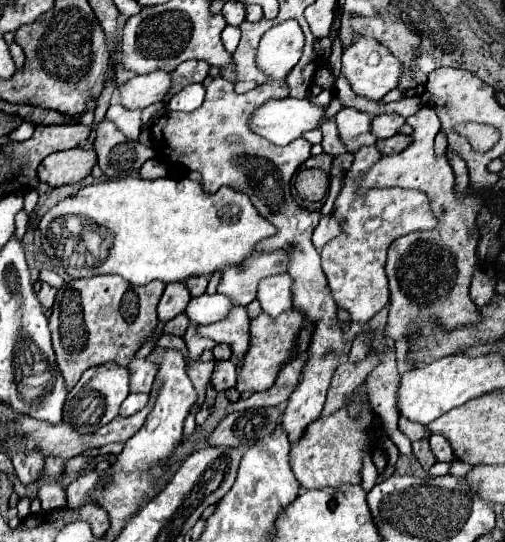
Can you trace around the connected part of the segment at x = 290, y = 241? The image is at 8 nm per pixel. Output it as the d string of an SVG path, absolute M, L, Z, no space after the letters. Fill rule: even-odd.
M288 20L280 26L270 28L262 40L256 54L256 63L269 80L266 84L256 86L250 92L236 94L232 84L224 78L206 78L206 100L204 104L190 112L166 112L162 118L154 120L152 124L152 148L158 158L174 160L182 164L188 170L196 170L202 174L202 188L204 192L216 192L222 186L236 188L238 192L248 194L256 210L270 220L278 232L276 236L262 240L256 250L276 250L276 248L288 248L292 252L288 274L294 278L294 306L304 314L306 322L314 326L312 340L308 346L308 360L302 370L300 382L294 388L294 392L288 398L282 428L288 432L290 442L296 442L304 428L316 420L324 408L328 384L332 382L332 372L336 370L338 360L346 356L348 352L348 336L342 330L342 324L338 320L338 306L330 294L330 288L326 284L326 276L320 268L320 252L312 244L312 232L320 220L320 212L308 212L296 204L290 192L290 180L296 172L296 168L310 158L312 144L304 138L298 138L298 142L290 142L288 146L276 146L268 144L262 136L256 136L248 124L252 118L252 112L260 108L260 104L266 104L274 94L278 98L289 95L285 78L302 56L304 46L304 34L298 22Z

